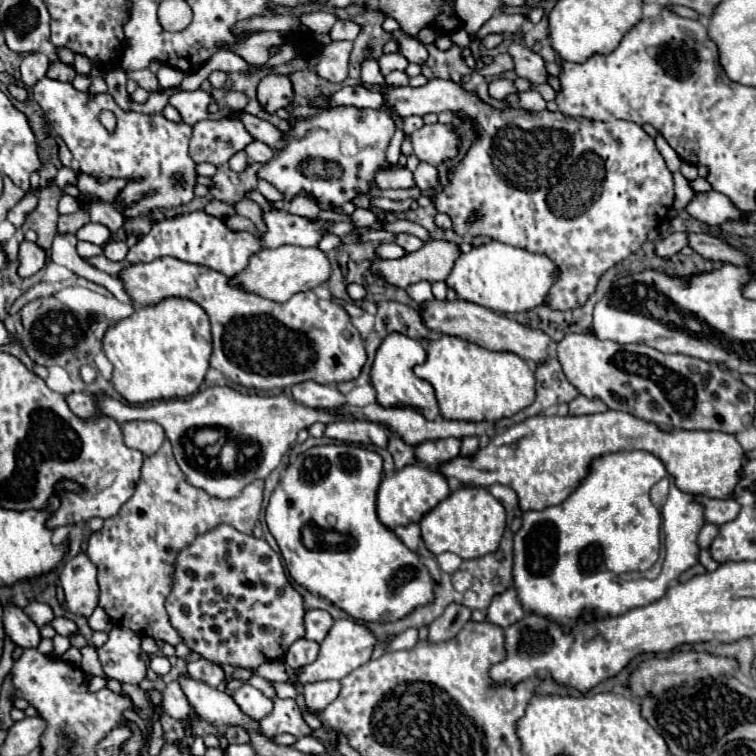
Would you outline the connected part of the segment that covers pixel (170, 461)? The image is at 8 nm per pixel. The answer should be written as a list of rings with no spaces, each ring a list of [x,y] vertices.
[[[165,440],[159,452],[143,460],[135,494],[121,506],[117,516],[107,518],[103,528],[89,538],[87,556],[99,570],[99,606],[119,626],[163,640],[171,646],[181,644],[183,638],[171,626],[165,610],[165,600],[173,588],[177,554],[199,534],[205,534],[219,524],[229,524],[243,534],[253,534],[253,528],[259,522],[263,488],[265,480],[255,480],[247,484],[237,498],[213,498],[187,482],[183,470],[175,462],[169,440]]]

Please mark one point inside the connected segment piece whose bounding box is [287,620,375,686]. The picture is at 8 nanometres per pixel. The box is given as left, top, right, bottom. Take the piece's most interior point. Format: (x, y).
(347, 645)

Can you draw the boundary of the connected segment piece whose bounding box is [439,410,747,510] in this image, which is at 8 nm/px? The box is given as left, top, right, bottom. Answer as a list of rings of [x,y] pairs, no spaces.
[[[607,410],[589,416],[531,416],[495,434],[477,456],[457,456],[439,466],[439,470],[443,476],[455,476],[471,486],[511,486],[519,496],[521,510],[543,510],[563,502],[571,490],[575,490],[575,484],[587,474],[589,462],[595,456],[623,450],[645,450],[659,456],[677,480],[679,490],[721,500],[735,496],[733,492],[741,480],[741,468],[747,462],[747,454],[733,434],[663,430],[627,412]]]

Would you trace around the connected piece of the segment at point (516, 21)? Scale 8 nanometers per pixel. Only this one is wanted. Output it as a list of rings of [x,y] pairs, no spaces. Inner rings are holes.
[[[497,12],[495,16],[491,16],[483,28],[479,28],[475,34],[471,34],[469,38],[471,40],[483,40],[487,34],[493,34],[493,32],[503,32],[503,34],[515,34],[521,30],[525,22],[525,16],[509,16],[509,14],[501,14]]]

